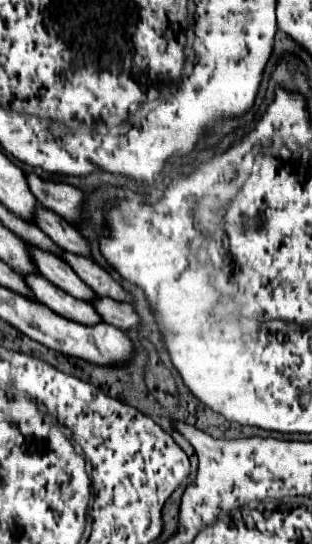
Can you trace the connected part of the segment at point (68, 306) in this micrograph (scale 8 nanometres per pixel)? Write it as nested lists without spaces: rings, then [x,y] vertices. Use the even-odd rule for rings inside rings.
[[[31,272],[31,274],[21,274],[25,284],[29,286],[29,290],[35,294],[35,298],[49,306],[53,312],[69,318],[69,320],[77,320],[79,324],[99,324],[101,318],[93,312],[93,308],[89,308],[89,304],[85,300],[77,300],[73,296],[69,296],[67,292],[63,292],[61,288],[57,288],[55,284],[51,284],[49,280],[45,280],[43,276]]]

